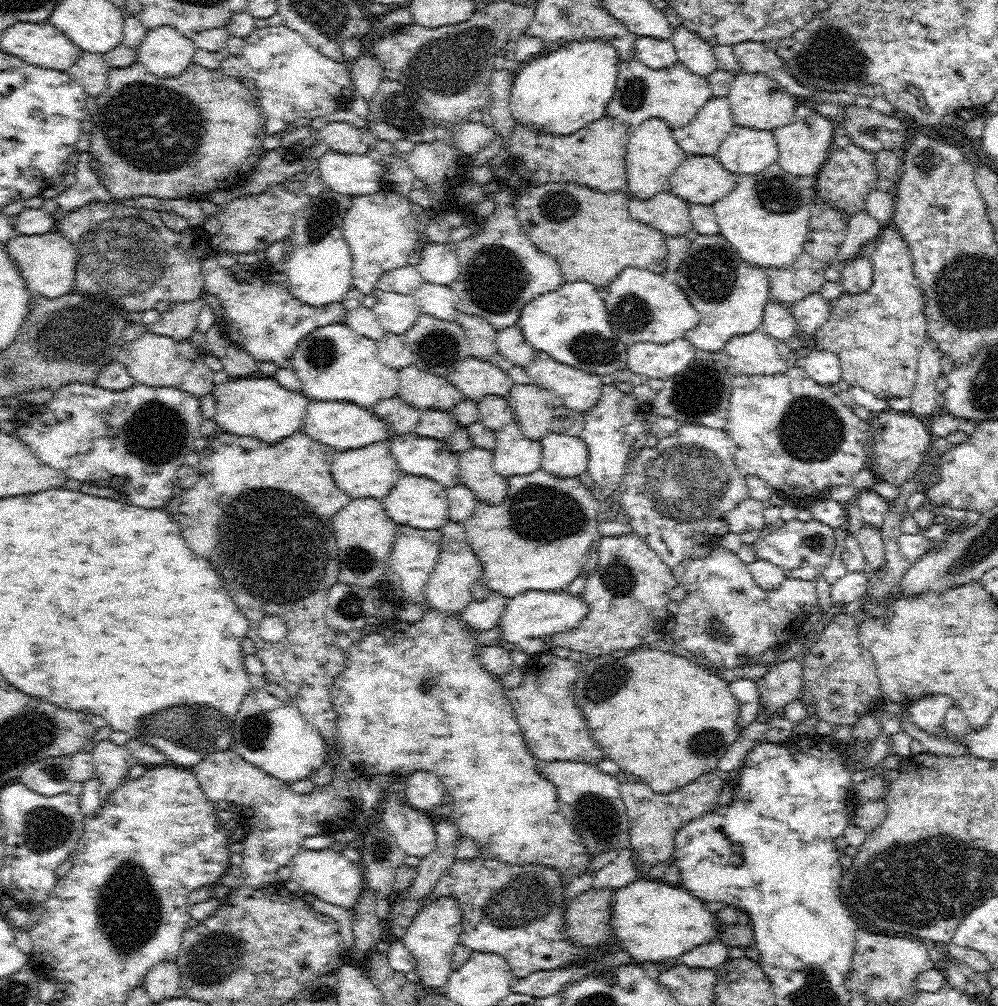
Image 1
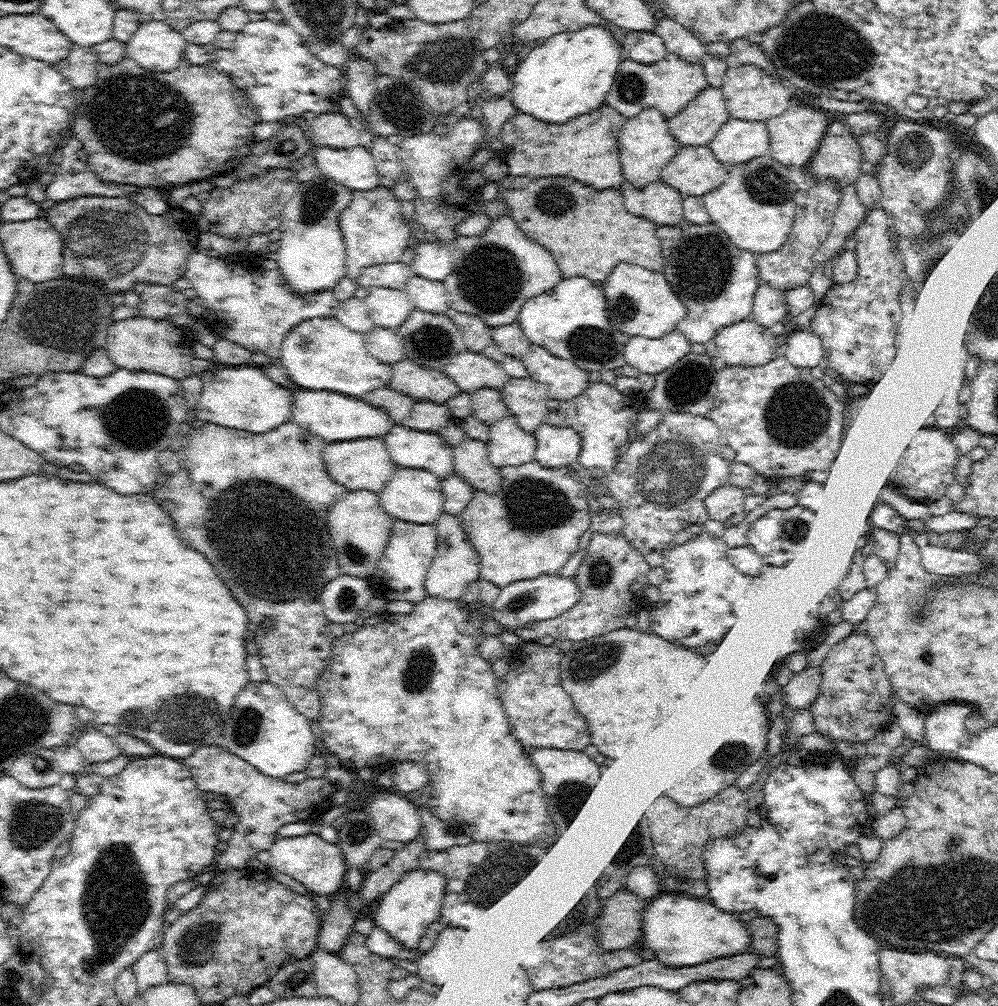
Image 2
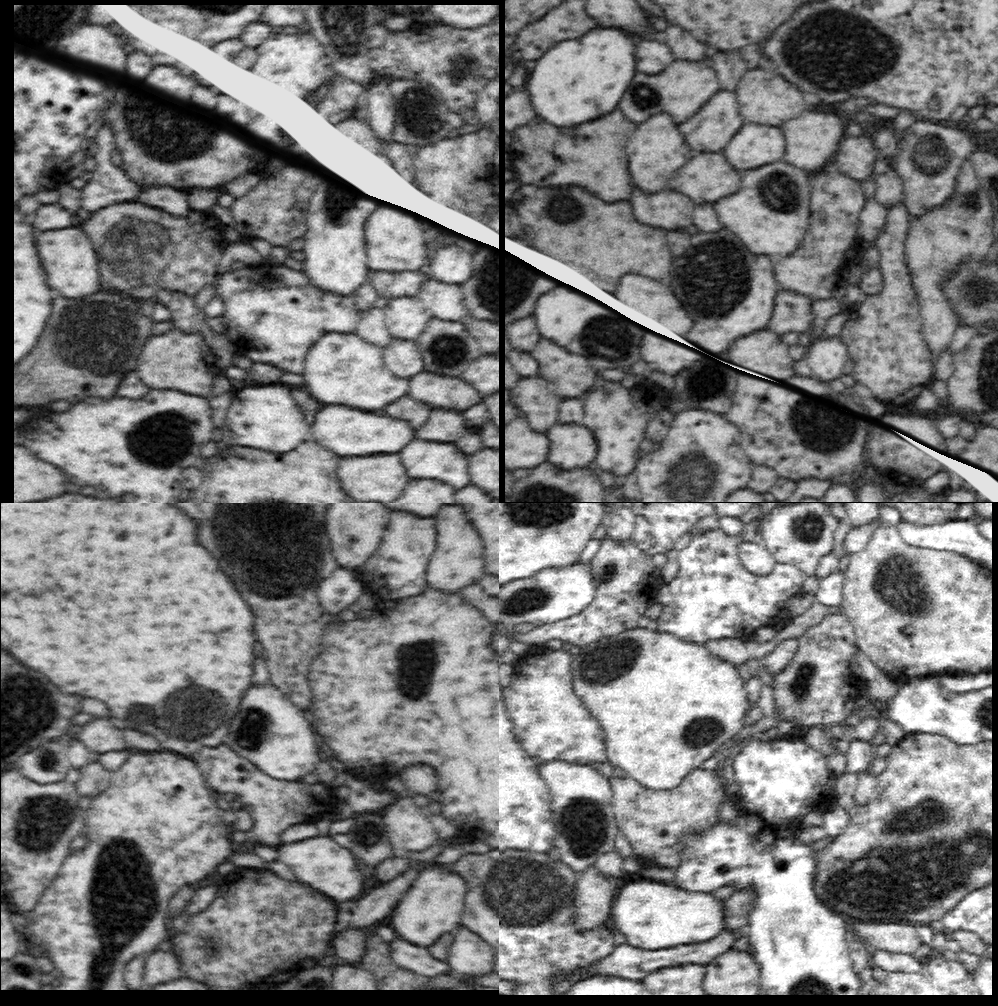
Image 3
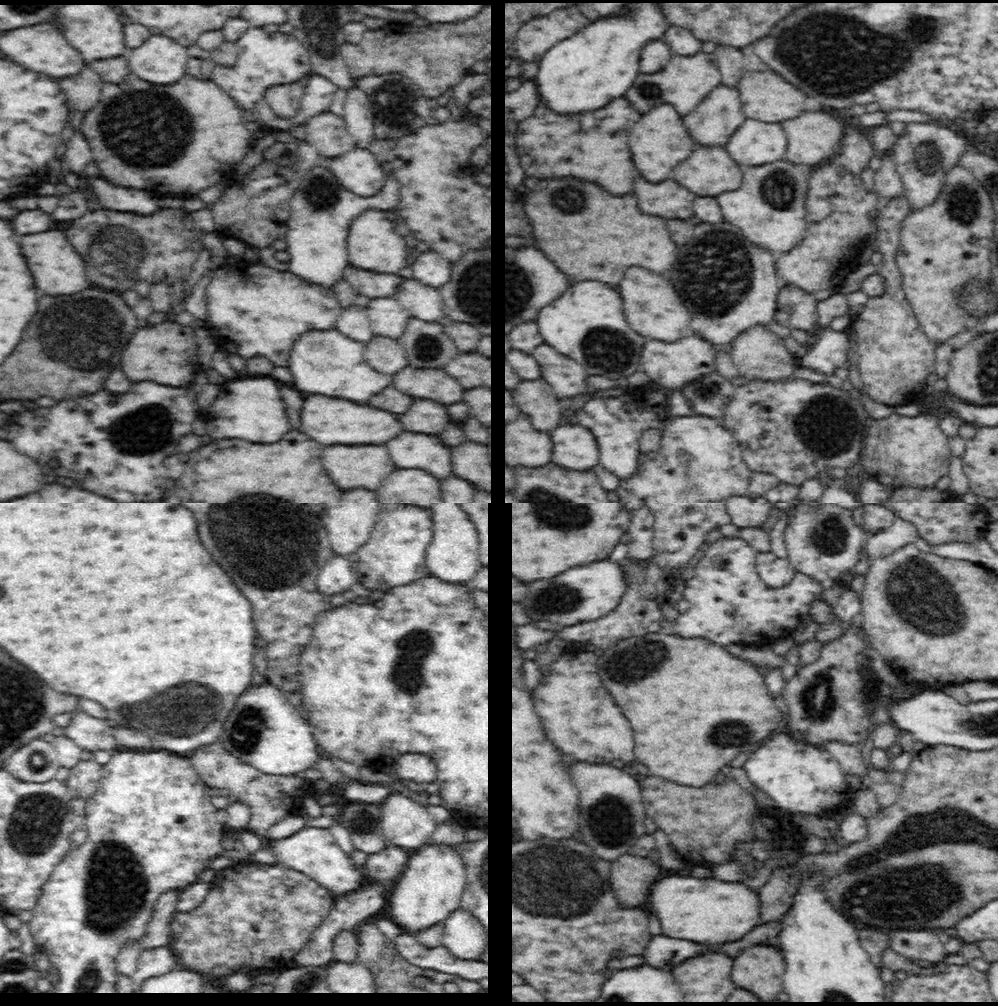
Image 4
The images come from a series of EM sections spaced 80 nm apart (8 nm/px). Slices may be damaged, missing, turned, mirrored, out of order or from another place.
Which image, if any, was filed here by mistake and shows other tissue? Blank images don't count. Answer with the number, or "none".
none

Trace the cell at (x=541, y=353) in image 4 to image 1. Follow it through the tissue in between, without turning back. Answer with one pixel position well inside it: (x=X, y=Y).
(x=579, y=392)

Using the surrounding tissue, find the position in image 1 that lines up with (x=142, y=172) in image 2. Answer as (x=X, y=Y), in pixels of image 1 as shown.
(x=156, y=181)

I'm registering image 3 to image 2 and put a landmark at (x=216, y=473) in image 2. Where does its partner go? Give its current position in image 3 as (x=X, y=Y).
(x=236, y=494)

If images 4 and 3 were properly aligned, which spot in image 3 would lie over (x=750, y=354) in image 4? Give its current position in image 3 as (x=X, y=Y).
(x=749, y=356)

